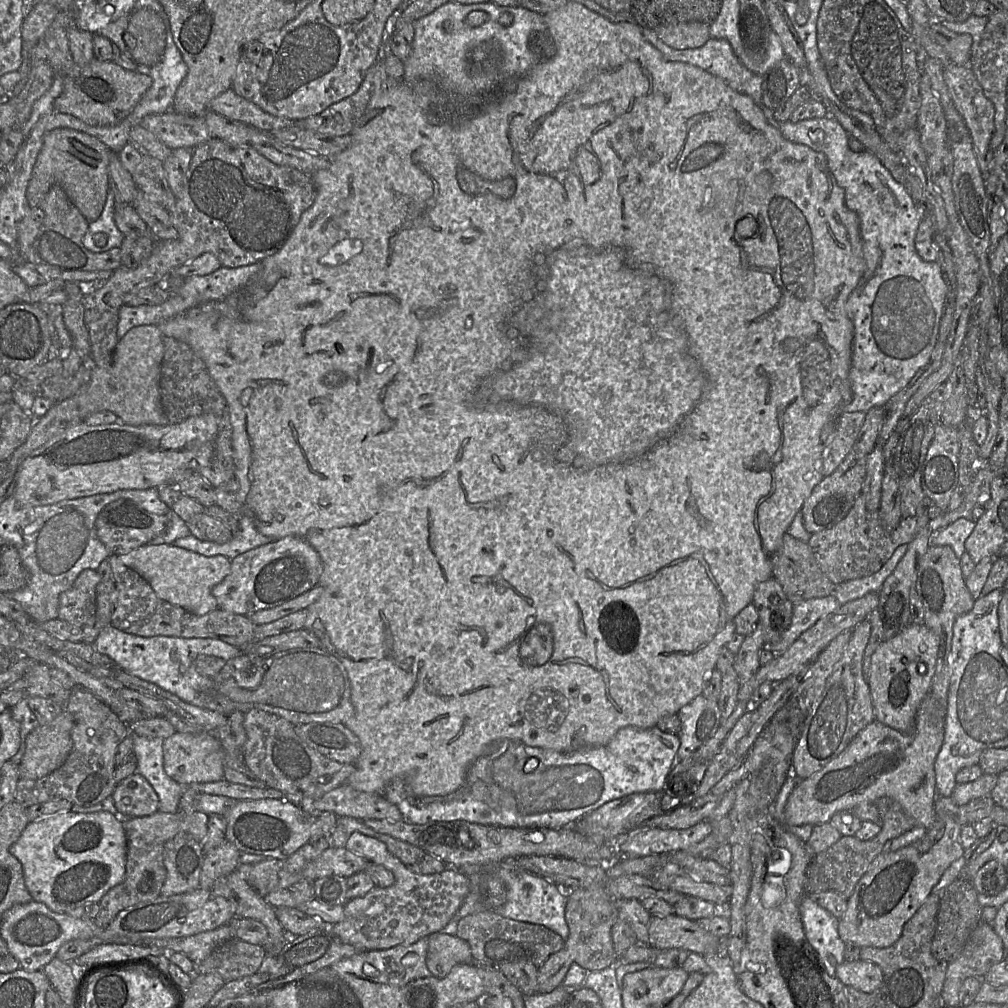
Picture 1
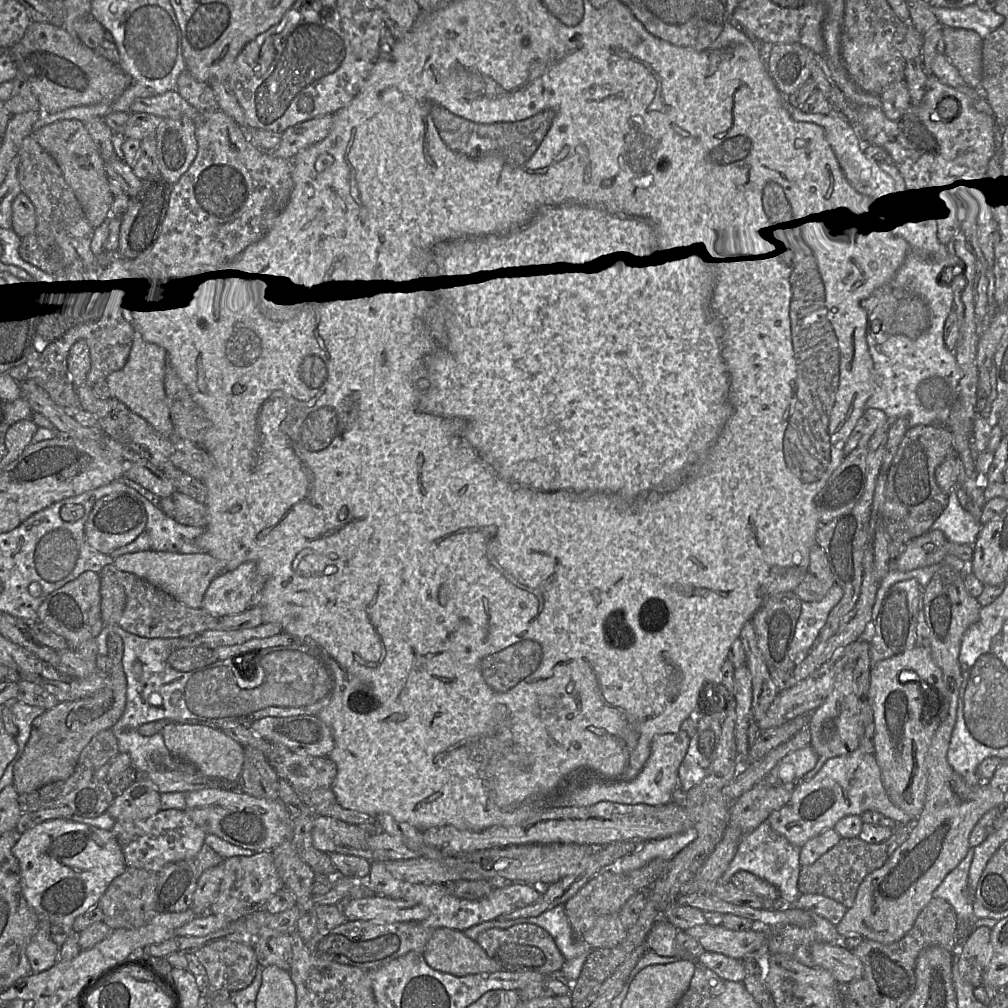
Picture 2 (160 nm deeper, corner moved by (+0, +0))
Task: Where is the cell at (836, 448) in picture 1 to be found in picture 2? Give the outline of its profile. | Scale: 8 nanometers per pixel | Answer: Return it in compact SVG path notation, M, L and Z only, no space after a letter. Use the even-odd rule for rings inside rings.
M866 409L844 446L844 455L847 456L860 446L868 445L876 430L883 426L890 426L888 416L878 409Z

